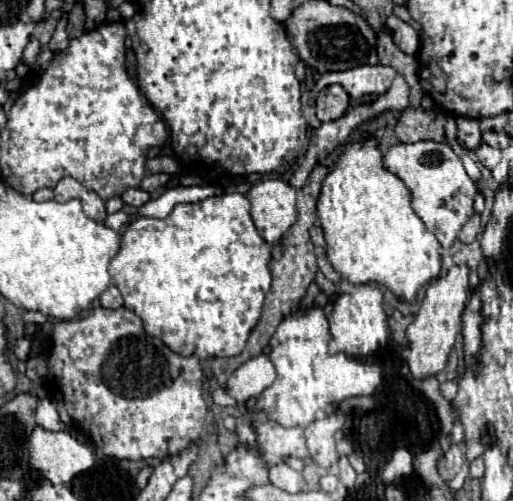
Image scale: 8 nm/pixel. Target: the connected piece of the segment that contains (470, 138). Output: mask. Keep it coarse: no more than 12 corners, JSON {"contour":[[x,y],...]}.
{"contour":[[456,117],[458,141],[464,149],[478,149],[482,133],[476,119]]}

